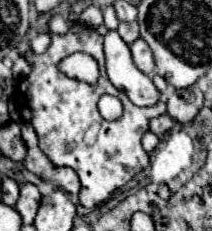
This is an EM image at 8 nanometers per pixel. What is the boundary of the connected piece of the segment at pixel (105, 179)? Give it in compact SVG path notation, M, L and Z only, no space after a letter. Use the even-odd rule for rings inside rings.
M72 24L68 34L52 34L52 44L44 54L26 52L24 54L32 72L26 78L24 106L20 106L20 116L30 122L38 136L40 150L48 156L48 160L62 168L72 168L80 178L80 204L88 210L94 210L102 202L110 198L110 194L130 182L138 172L148 166L148 154L144 152L140 140L148 132L150 118L166 114L166 104L160 102L154 108L138 108L130 104L128 96L112 86L104 68L104 52L102 52L102 36L84 24ZM74 52L90 54L100 66L100 78L96 84L86 84L74 78L68 78L58 70L60 60ZM102 94L118 96L124 104L124 114L120 120L108 122L100 116L96 104Z

